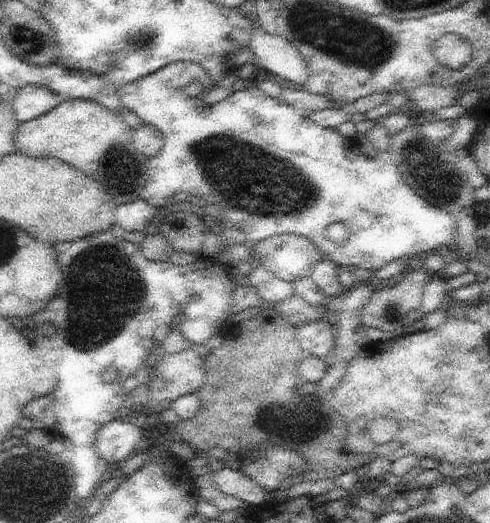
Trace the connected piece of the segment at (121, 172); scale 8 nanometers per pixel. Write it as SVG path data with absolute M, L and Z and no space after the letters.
M83 98L63 101L41 117L21 122L17 149L34 158L59 158L96 179L117 205L141 198L148 180L148 157L133 145L135 130L115 110Z

